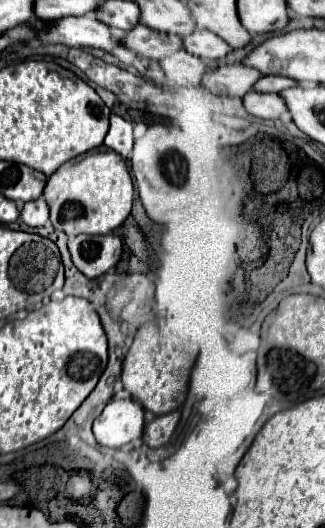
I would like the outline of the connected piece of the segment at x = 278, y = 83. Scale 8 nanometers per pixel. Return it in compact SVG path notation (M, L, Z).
M265 76L265 78L261 78L261 82L257 82L255 90L257 92L281 92L281 90L287 90L295 84L297 82L287 76Z

